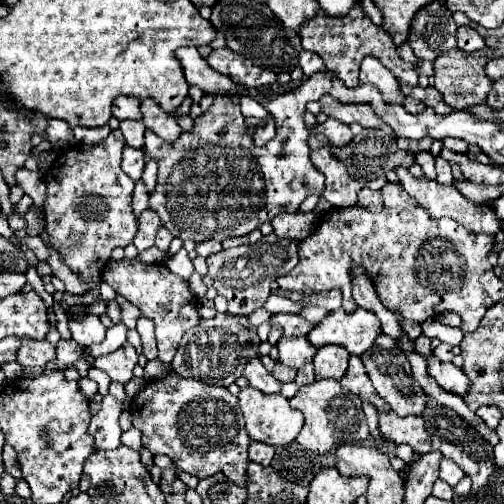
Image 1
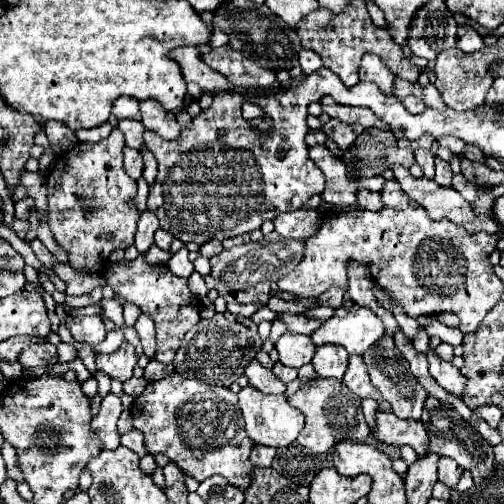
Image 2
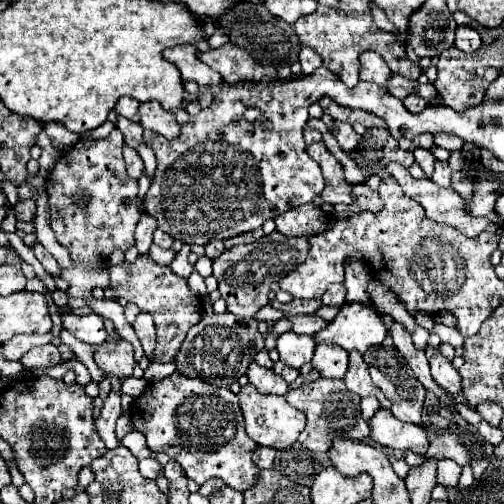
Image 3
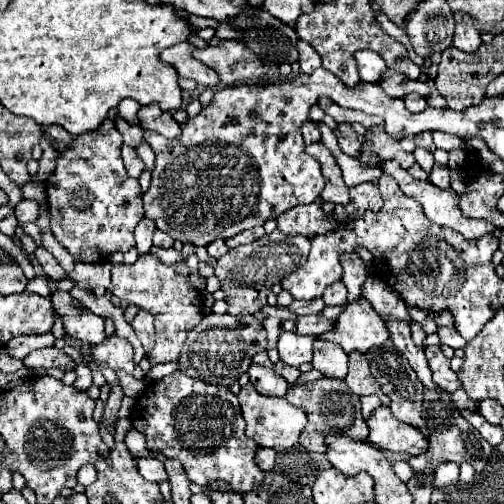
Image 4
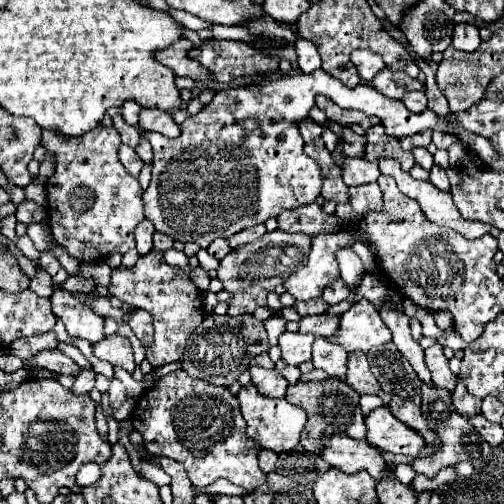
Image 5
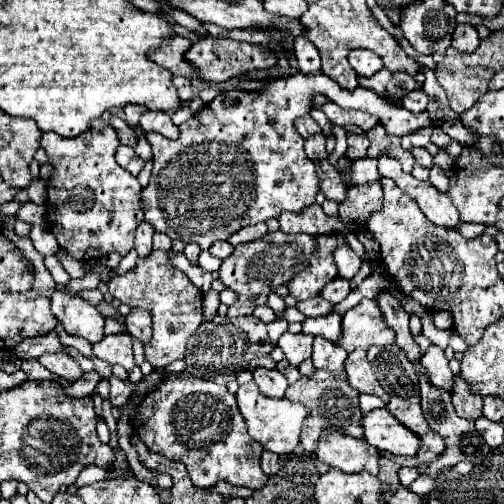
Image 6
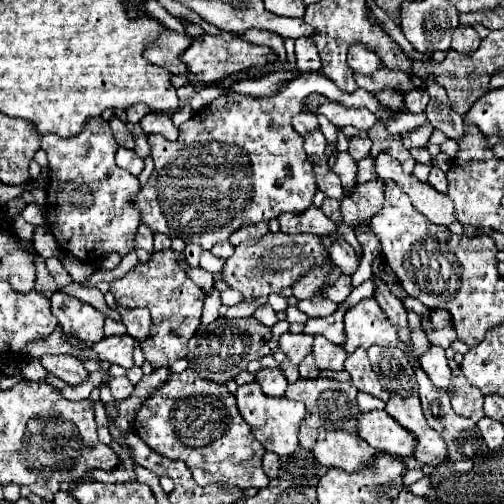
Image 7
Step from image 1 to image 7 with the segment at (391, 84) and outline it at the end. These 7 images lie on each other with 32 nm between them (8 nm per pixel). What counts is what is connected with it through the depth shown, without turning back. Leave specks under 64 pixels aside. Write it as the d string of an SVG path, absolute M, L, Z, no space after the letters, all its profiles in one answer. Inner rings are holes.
M358 44L356 48L350 48L350 52L348 52L348 66L358 74L368 76L382 68L382 60L372 50L360 48L360 44Z

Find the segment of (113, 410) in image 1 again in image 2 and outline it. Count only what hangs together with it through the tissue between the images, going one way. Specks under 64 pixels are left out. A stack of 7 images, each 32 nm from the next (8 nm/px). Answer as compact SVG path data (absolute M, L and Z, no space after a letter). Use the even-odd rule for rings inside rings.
M108 394L102 400L100 412L92 418L92 432L98 436L102 442L102 448L116 448L120 446L120 432L118 432L118 418L122 414L122 404L120 398L114 394Z

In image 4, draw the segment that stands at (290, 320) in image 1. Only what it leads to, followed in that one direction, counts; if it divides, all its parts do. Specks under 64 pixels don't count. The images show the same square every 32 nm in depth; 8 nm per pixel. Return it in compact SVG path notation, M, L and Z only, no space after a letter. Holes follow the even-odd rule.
M314 314L314 316L298 316L296 318L296 332L298 334L318 336L320 332L326 332L330 326L332 326L332 320L326 320L320 314Z

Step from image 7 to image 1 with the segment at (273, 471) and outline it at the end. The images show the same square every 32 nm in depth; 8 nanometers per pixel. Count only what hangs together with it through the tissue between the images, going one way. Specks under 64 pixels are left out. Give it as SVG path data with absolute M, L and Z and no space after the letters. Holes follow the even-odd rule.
M252 440L250 442L250 448L248 448L248 454L250 454L250 460L252 462L258 462L258 464L268 466L270 460L272 460L272 456L274 456L274 446L268 446L264 442Z

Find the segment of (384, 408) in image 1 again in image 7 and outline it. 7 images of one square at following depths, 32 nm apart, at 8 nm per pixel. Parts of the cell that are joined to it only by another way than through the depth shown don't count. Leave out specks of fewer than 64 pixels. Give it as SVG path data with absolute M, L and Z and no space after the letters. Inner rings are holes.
M358 348L354 350L352 354L348 354L346 358L346 364L344 364L344 370L350 374L350 384L354 388L358 388L360 392L366 392L366 394L372 394L384 402L388 402L390 394L384 392L384 388L380 386L370 362L368 362L368 356L366 356L366 350L364 348Z

